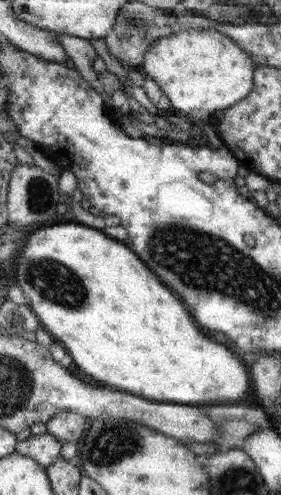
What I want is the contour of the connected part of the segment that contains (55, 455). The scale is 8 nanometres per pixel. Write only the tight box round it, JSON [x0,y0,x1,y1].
[16,432,60,469]

